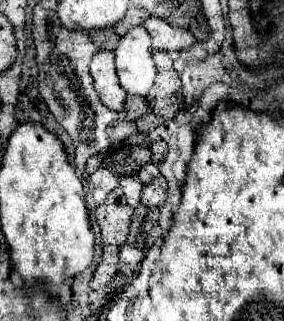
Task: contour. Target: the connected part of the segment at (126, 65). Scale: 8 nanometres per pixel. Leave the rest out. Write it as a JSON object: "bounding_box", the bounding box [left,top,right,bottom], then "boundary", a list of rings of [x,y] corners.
{"bounding_box":[116,25,154,95],"boundary":[[[142,25],[132,27],[116,47],[116,73],[120,85],[134,95],[146,95],[154,85],[154,59],[150,35]]]}

